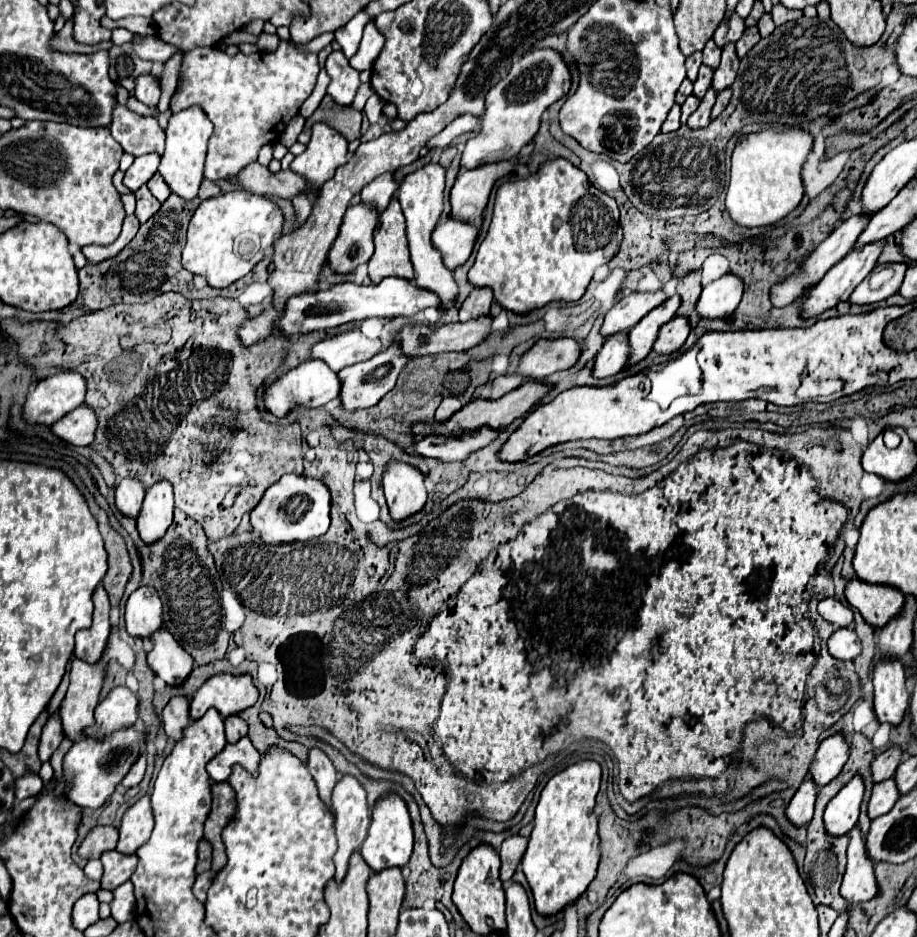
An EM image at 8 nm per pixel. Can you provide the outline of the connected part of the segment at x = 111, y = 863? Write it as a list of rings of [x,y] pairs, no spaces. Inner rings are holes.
[[[107,851],[101,855],[103,863],[103,877],[101,877],[101,889],[115,891],[119,885],[123,885],[131,873],[135,871],[137,857],[135,855],[123,855],[119,851]]]

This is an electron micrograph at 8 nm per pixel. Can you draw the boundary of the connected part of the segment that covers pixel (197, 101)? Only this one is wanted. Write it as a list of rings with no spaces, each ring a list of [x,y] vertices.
[[[281,41],[275,53],[253,53],[243,55],[237,53],[235,57],[229,57],[227,53],[221,53],[219,49],[207,49],[199,47],[193,51],[187,51],[181,61],[179,69],[179,87],[173,93],[169,101],[171,113],[179,113],[183,109],[189,109],[193,105],[199,105],[209,121],[215,125],[213,137],[209,139],[206,162],[204,167],[204,178],[209,181],[229,181],[235,183],[235,177],[243,167],[247,167],[251,161],[257,161],[259,149],[267,143],[275,143],[291,117],[299,113],[299,107],[303,101],[311,95],[315,87],[315,79],[319,73],[317,53],[301,51],[293,43]]]

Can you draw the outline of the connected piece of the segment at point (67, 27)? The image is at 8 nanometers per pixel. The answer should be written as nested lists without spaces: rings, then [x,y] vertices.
[[[73,16],[66,20],[62,30],[53,37],[49,43],[49,49],[61,51],[61,53],[95,53],[95,51],[109,50],[112,47],[112,41],[101,42],[95,45],[79,45],[73,39]]]

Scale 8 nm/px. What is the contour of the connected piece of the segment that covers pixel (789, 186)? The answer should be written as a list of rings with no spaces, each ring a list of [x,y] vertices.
[[[791,129],[791,131],[761,131],[761,133],[751,133],[747,137],[739,137],[737,147],[731,157],[731,181],[729,181],[729,191],[727,191],[727,211],[731,219],[737,225],[743,227],[761,227],[761,225],[771,225],[779,219],[783,219],[787,213],[791,213],[803,199],[803,181],[801,181],[801,167],[811,151],[813,139],[809,133],[801,129]]]

